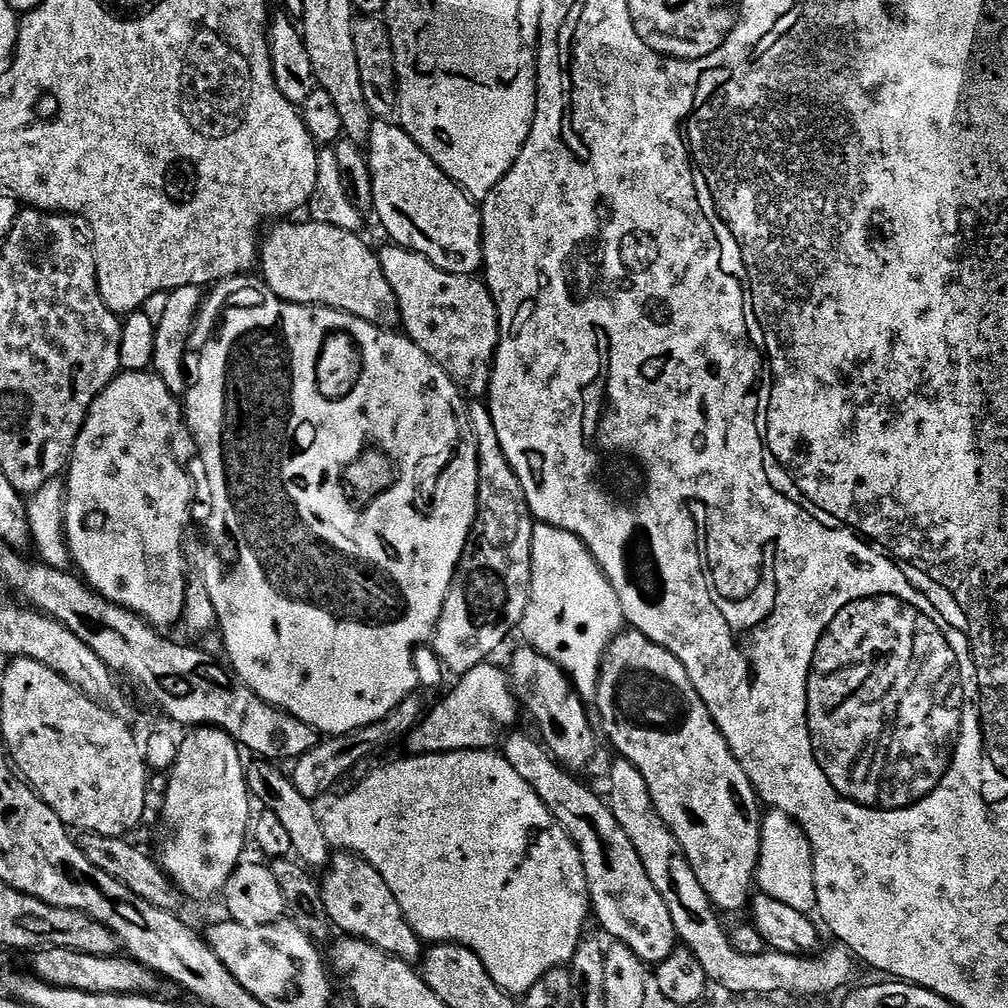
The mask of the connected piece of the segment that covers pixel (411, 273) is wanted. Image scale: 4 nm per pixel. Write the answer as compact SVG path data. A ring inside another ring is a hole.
M387 246L379 249L378 255L382 274L386 274L386 282L390 282L390 290L398 298L402 328L419 348L461 389L464 388L472 398L484 398L488 395L488 384L492 380L492 362L496 358L496 346L500 342L500 320L496 316L496 303L488 293L488 285L476 276L459 276L446 274L446 270L438 270L434 262L422 258L422 254L412 252L409 248Z

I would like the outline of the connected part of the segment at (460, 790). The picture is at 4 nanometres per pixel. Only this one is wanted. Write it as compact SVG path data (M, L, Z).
M471 748L465 752L430 752L426 756L408 754L405 757L405 760L396 760L385 768L374 769L357 788L350 789L341 800L333 802L328 813L323 813L322 821L329 844L359 856L374 866L378 874L382 874L398 906L402 906L402 914L406 914L410 926L421 941L447 942L469 948L480 959L482 966L486 966L490 978L494 978L496 985L504 992L525 994L541 983L552 972L551 968L556 968L559 964L571 965L576 946L582 941L580 931L583 930L584 923L590 920L590 901L580 852L569 838L563 823L552 817L530 784L518 775L518 770L514 770L514 766L510 766L510 762L499 751Z

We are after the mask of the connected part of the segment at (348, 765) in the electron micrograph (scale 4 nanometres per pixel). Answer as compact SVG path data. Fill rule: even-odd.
M416 694L407 696L398 707L390 710L386 718L367 724L364 728L350 730L341 736L321 739L312 750L297 757L291 765L293 768L290 769L290 777L299 794L311 802L315 801L316 796L326 795L355 764L362 763L378 746L390 743L395 736L407 737L408 733L420 723L426 710L426 704L423 704L418 697Z

